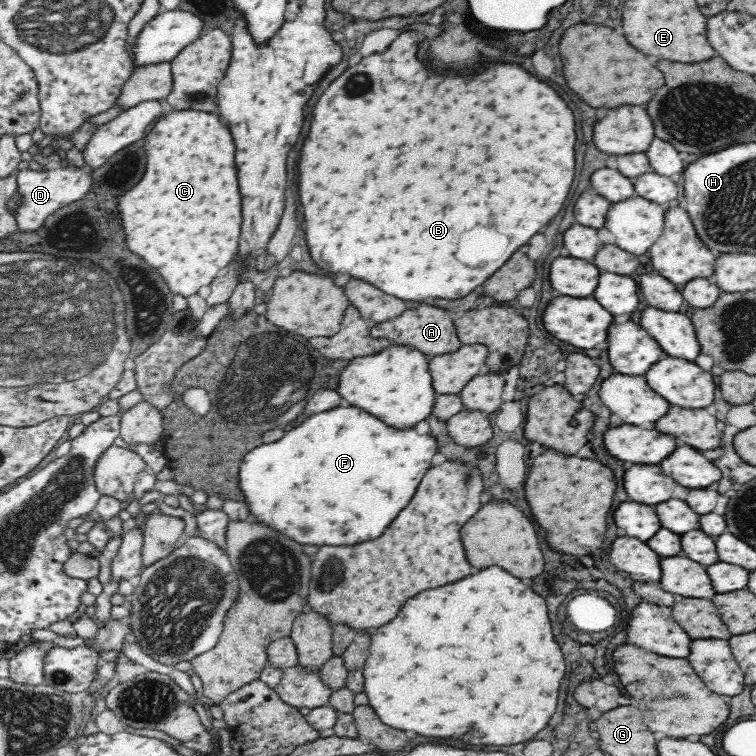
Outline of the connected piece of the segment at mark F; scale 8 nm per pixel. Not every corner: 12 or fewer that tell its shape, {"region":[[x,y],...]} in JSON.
{"region":[[350,405],[250,450],[251,520],[380,538],[436,439]]}

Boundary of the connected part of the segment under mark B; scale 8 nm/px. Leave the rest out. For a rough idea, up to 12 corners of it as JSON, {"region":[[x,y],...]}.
{"region":[[422,37],[300,150],[314,264],[458,300],[562,208],[576,122]]}

